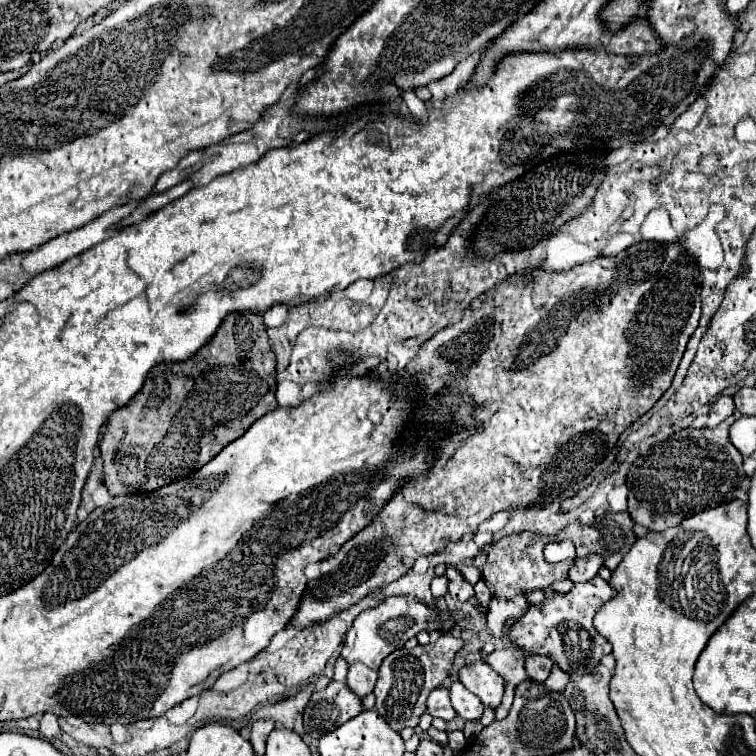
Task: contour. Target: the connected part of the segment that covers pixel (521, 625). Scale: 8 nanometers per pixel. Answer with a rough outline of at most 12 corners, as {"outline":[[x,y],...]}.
{"outline":[[601,577],[555,593],[511,625],[525,653],[589,673],[611,645],[593,627]]}

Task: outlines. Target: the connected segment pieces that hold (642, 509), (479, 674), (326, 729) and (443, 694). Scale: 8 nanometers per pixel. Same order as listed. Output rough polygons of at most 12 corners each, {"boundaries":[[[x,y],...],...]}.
{"boundaries":[[[735,417],[639,455],[627,511],[649,531],[737,499]],[[485,661],[459,671],[459,681],[485,705],[499,707],[503,677]],[[331,681],[311,695],[305,731],[321,737],[357,717],[361,699]],[[445,687],[427,697],[427,713],[443,721],[455,719]]]}

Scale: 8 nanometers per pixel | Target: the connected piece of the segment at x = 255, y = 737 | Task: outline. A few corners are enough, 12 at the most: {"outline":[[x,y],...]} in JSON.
{"outline":[[275,721],[251,723],[251,745],[255,755],[265,755],[265,741]]}

